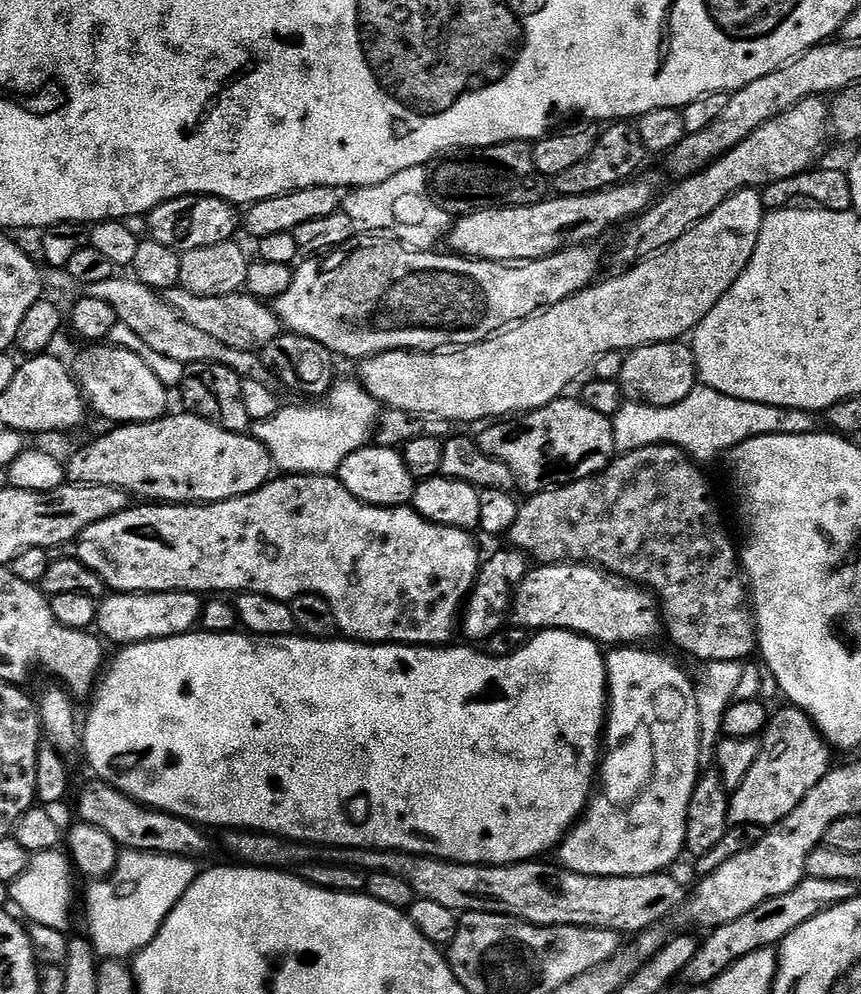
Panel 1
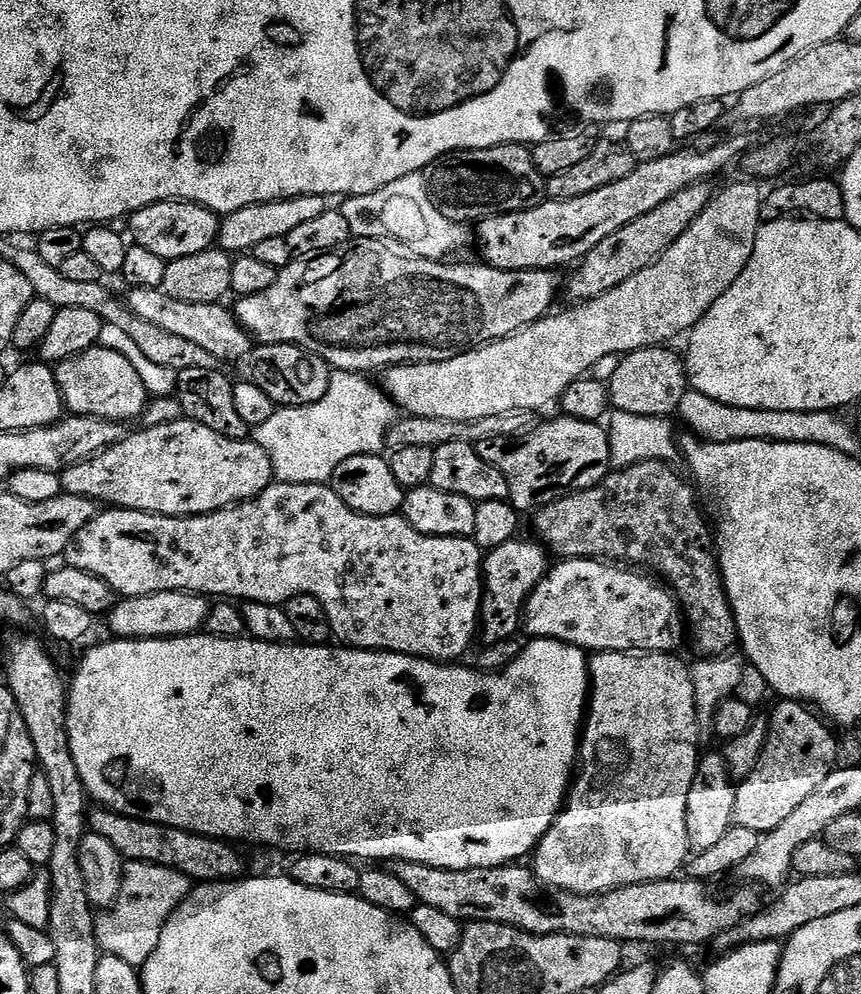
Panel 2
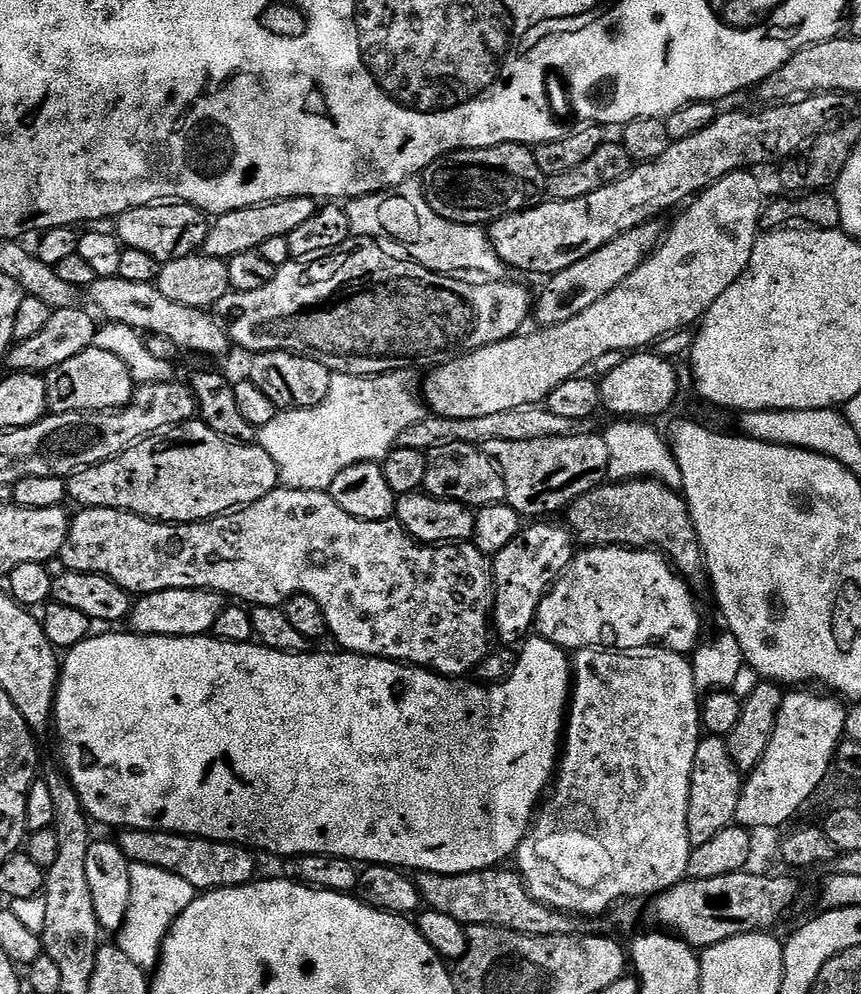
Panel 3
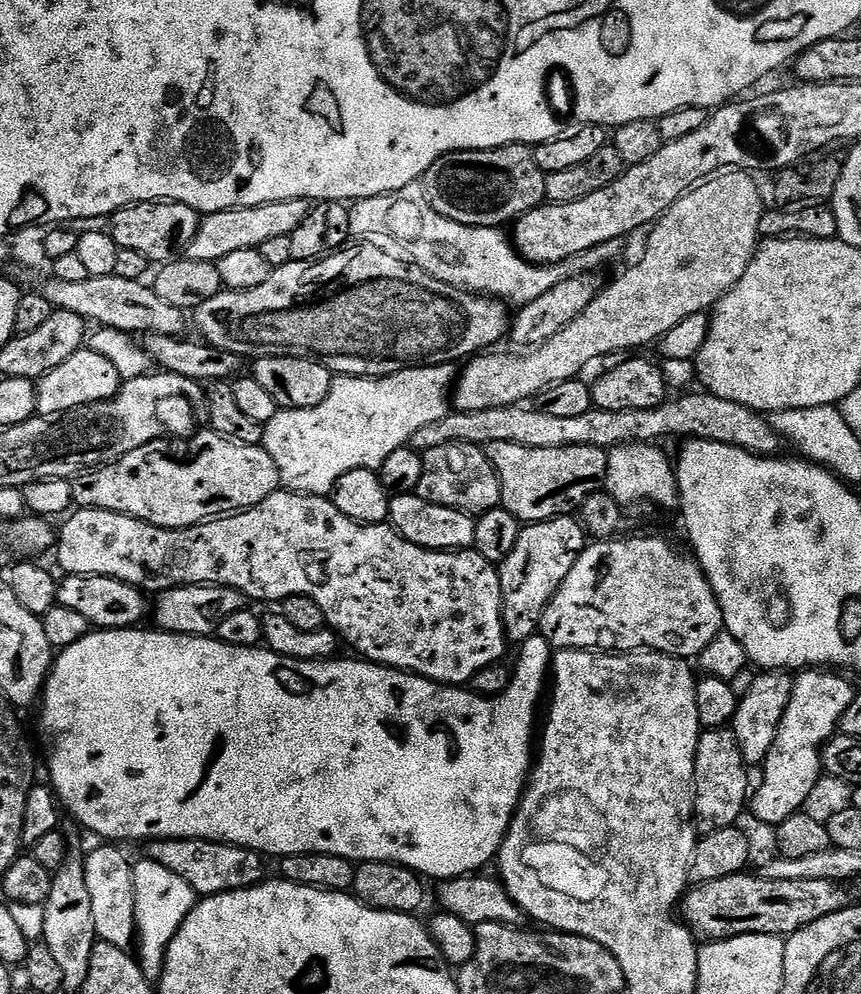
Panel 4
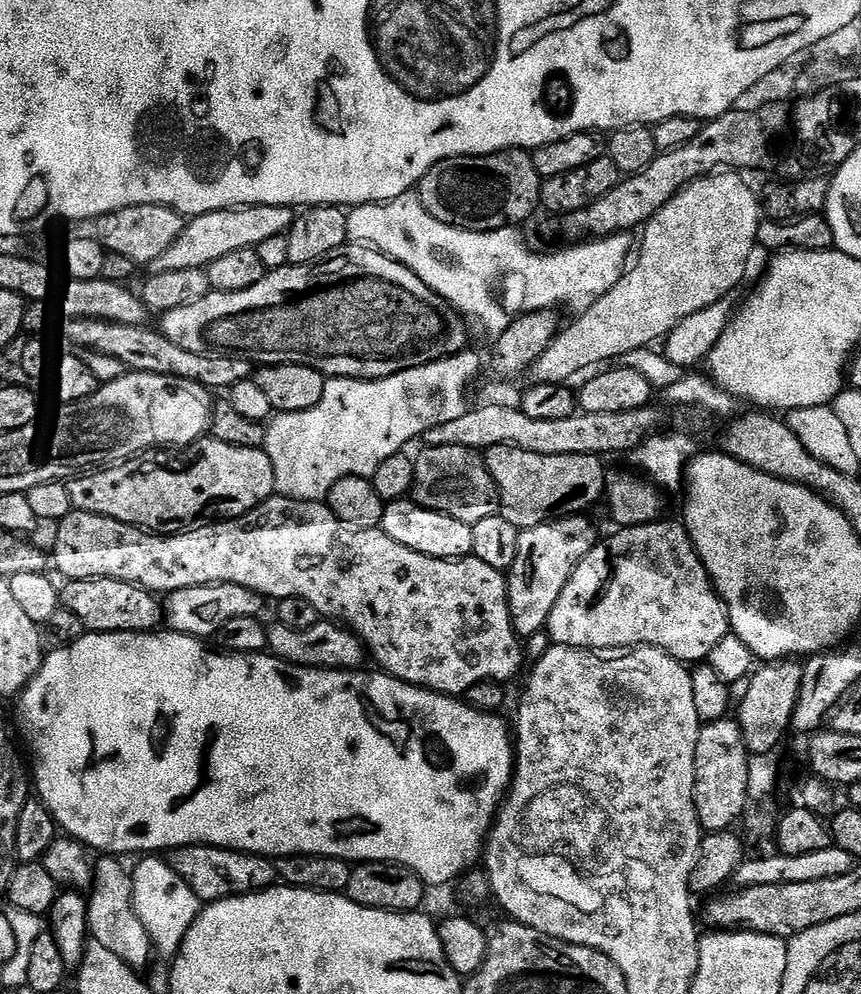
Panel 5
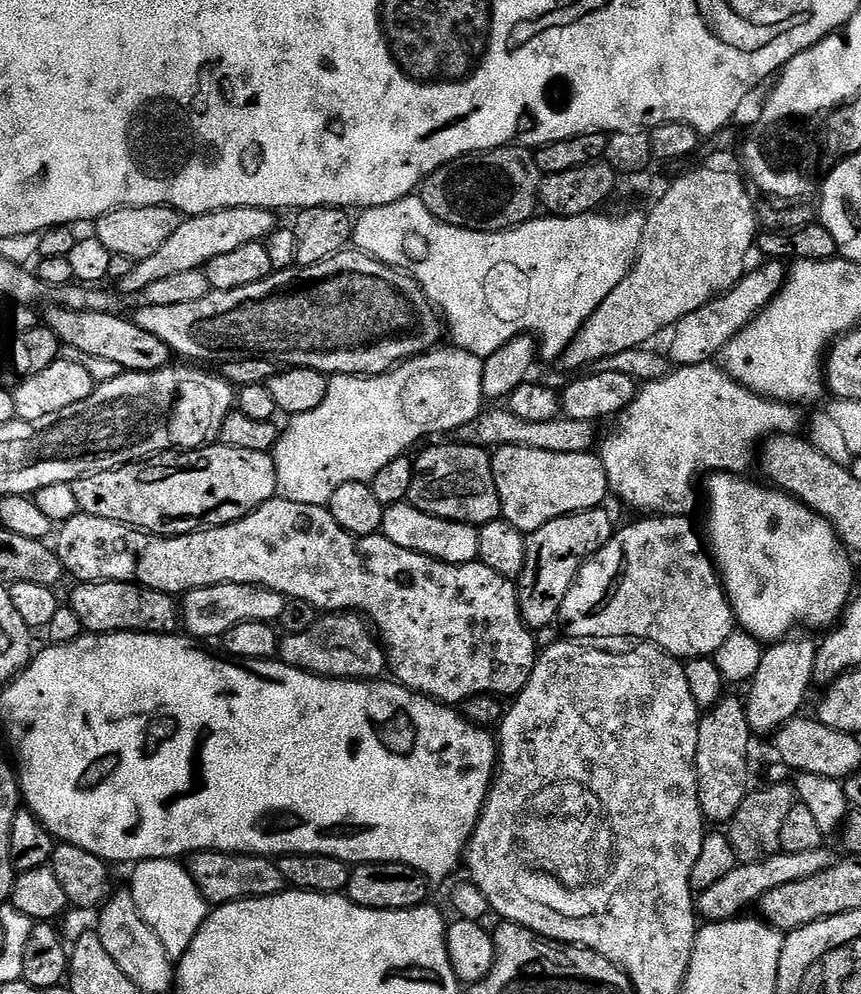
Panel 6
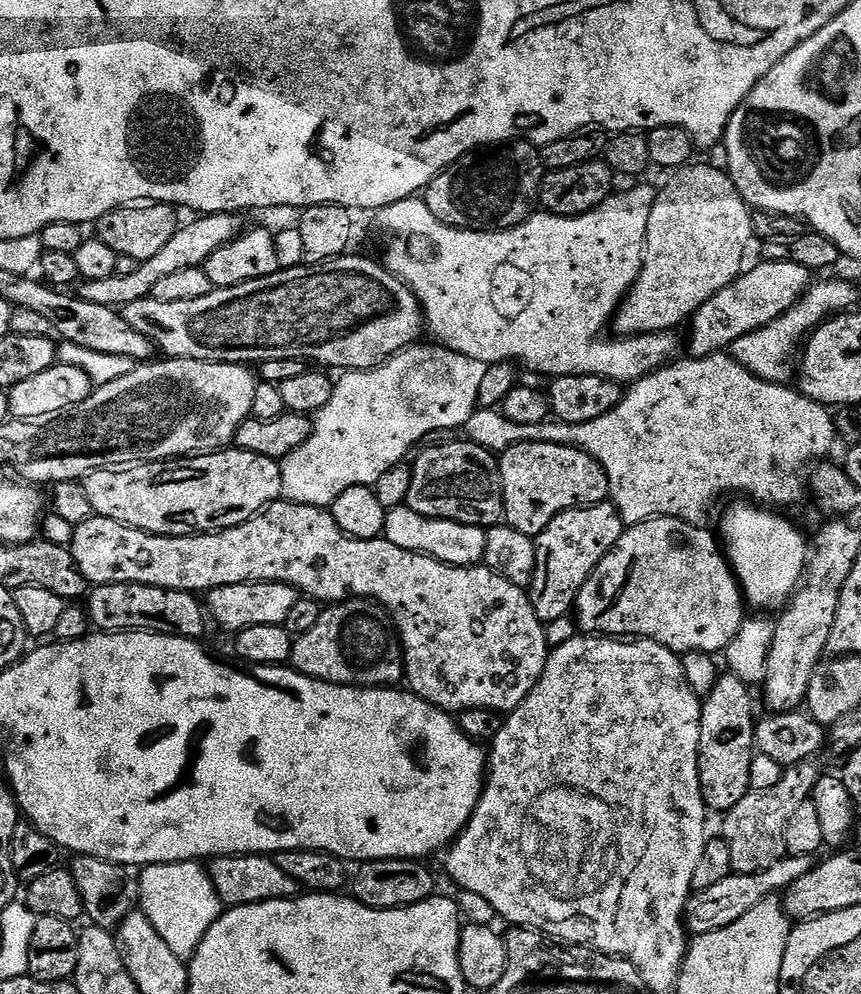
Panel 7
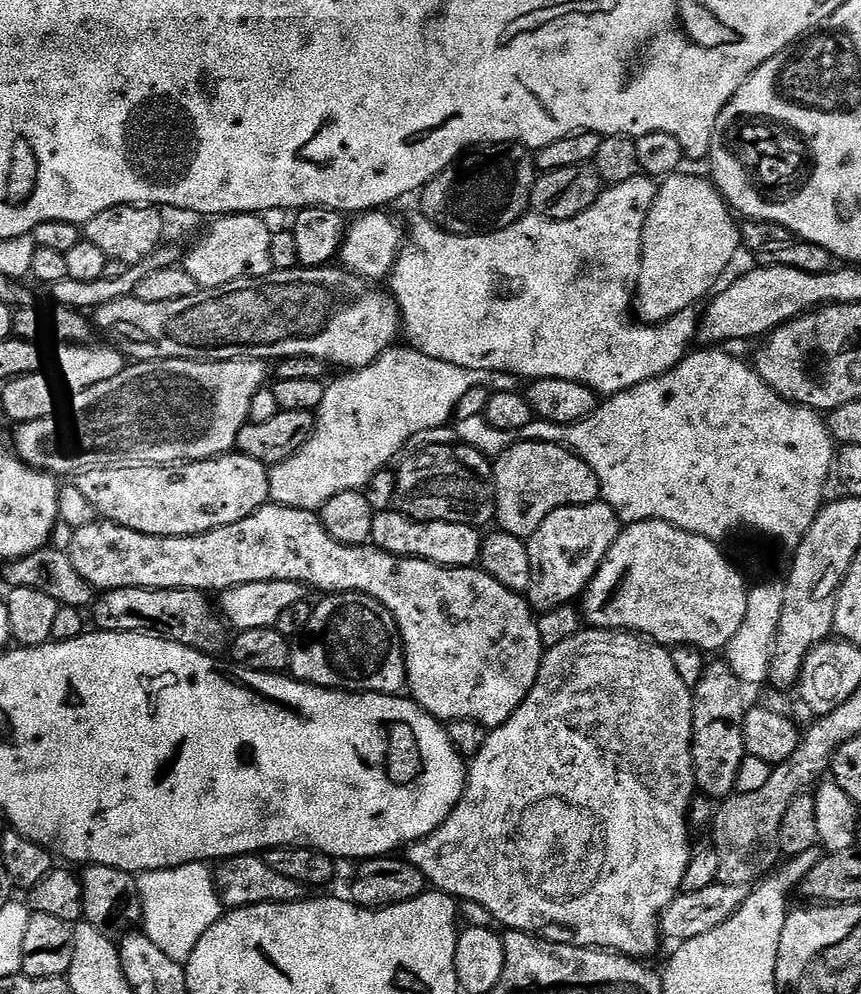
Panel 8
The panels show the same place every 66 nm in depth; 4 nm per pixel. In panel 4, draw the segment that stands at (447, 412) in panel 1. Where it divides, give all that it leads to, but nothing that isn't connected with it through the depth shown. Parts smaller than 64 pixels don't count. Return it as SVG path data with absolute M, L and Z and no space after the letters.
M725 170L678 198L678 202L674 202L674 206L670 206L670 210L651 225L647 233L648 245L640 261L633 268L626 269L605 292L604 289L597 291L594 302L590 302L590 306L570 322L570 326L558 330L558 334L545 344L523 354L512 354L516 356L477 354L471 357L463 365L464 372L462 368L454 384L455 411L473 412L505 408L511 404L523 405L558 382L577 379L587 364L595 365L604 355L614 351L631 353L643 344L655 345L667 332L674 330L678 322L690 318L690 314L715 309L718 301L736 285L738 278L746 274L746 266L750 266L761 239L760 219L764 217L766 205L760 197L759 186L752 180L755 179L743 170Z

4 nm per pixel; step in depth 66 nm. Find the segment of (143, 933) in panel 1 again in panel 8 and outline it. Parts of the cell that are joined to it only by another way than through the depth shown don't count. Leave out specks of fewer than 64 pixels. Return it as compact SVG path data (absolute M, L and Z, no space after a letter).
M207 863L183 864L177 868L141 872L136 876L140 891L142 930L174 962L184 964L194 954L194 946L218 922L222 915L220 893L216 890L214 872Z

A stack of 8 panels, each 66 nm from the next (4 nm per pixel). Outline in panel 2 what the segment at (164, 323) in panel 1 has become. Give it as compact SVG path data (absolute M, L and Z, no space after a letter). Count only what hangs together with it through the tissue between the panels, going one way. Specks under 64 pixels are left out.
M35 247L28 248L8 248L2 252L3 259L9 260L14 266L26 274L30 281L33 293L39 299L50 302L57 310L61 308L73 308L74 310L94 310L104 319L105 325L109 329L117 328L120 332L125 332L132 339L132 344L153 364L156 368L169 368L172 374L179 374L182 370L191 368L211 368L214 361L212 356L202 346L194 346L194 342L186 342L186 338L178 338L178 334L170 334L170 330L162 330L162 326L154 326L154 322L146 322L138 318L128 309L127 303L120 300L111 292L104 288L103 283L94 282L74 282L60 273L60 269L50 266L44 259L36 253Z

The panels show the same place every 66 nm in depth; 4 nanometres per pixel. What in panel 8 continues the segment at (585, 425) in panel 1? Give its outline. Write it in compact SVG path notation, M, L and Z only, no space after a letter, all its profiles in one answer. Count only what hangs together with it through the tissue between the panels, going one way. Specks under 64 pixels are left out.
M521 440L495 457L496 519L499 531L527 538L559 508L594 504L601 499L600 483L590 466L562 444Z

